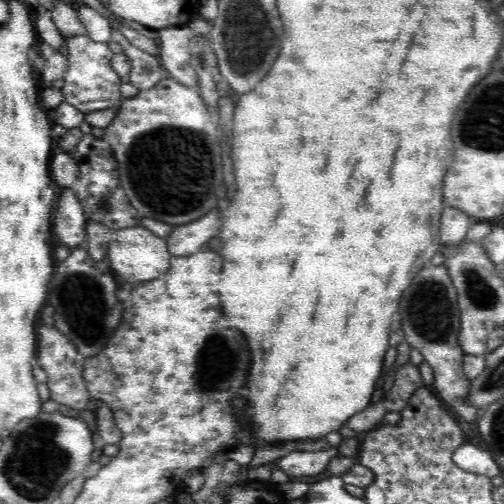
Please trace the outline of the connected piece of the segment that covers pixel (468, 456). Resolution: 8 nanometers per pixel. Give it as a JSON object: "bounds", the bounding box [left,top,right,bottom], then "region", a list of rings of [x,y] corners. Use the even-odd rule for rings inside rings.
{"bounds":[453,444,501,478],"region":[[[464,444],[454,451],[453,462],[467,472],[494,478],[500,476],[501,469],[496,464],[494,456],[488,450],[481,450],[472,444]]]}

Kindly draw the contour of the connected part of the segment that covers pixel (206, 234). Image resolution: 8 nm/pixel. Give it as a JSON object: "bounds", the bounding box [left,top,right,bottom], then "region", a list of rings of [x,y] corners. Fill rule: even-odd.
{"bounds":[168,210,222,256],"region":[[[218,210],[208,212],[204,218],[198,218],[186,226],[174,226],[168,237],[168,248],[172,256],[188,256],[202,248],[204,242],[218,236],[222,228],[222,218]]]}

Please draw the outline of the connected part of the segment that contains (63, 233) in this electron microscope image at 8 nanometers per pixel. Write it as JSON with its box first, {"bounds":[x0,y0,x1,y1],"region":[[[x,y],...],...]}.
{"bounds":[54,189,87,249],"region":[[[62,189],[62,200],[54,216],[54,234],[60,242],[74,249],[85,245],[87,220],[82,203],[73,189]]]}

